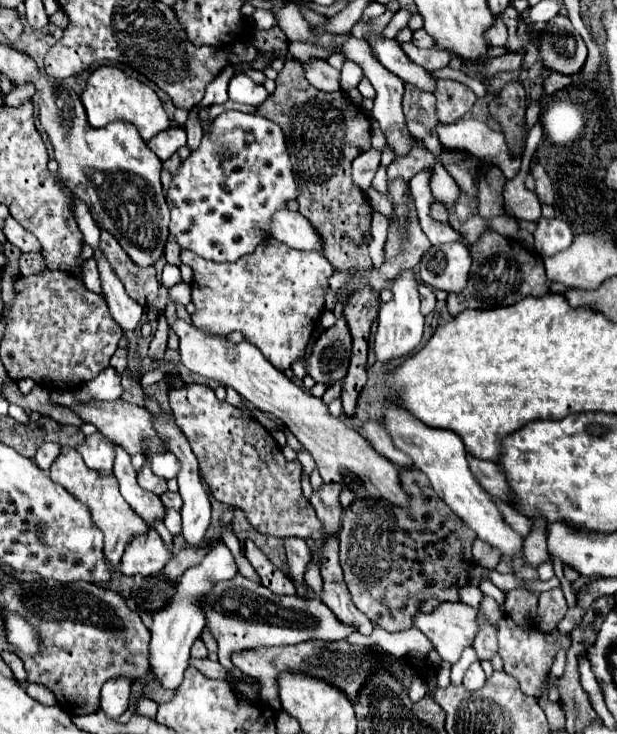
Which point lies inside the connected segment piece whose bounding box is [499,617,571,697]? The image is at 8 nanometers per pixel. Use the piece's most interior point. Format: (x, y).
(527, 653)

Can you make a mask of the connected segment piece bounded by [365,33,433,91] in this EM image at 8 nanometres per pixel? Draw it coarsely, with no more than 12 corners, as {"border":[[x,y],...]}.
{"border":[[367,33],[377,59],[403,81],[433,91],[433,77],[395,39]]}

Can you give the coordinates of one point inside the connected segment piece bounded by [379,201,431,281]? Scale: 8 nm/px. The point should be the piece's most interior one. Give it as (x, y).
(402, 252)

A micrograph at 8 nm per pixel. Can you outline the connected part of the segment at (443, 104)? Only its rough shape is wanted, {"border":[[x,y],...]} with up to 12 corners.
{"border":[[437,79],[439,123],[459,121],[477,95],[465,83]]}

